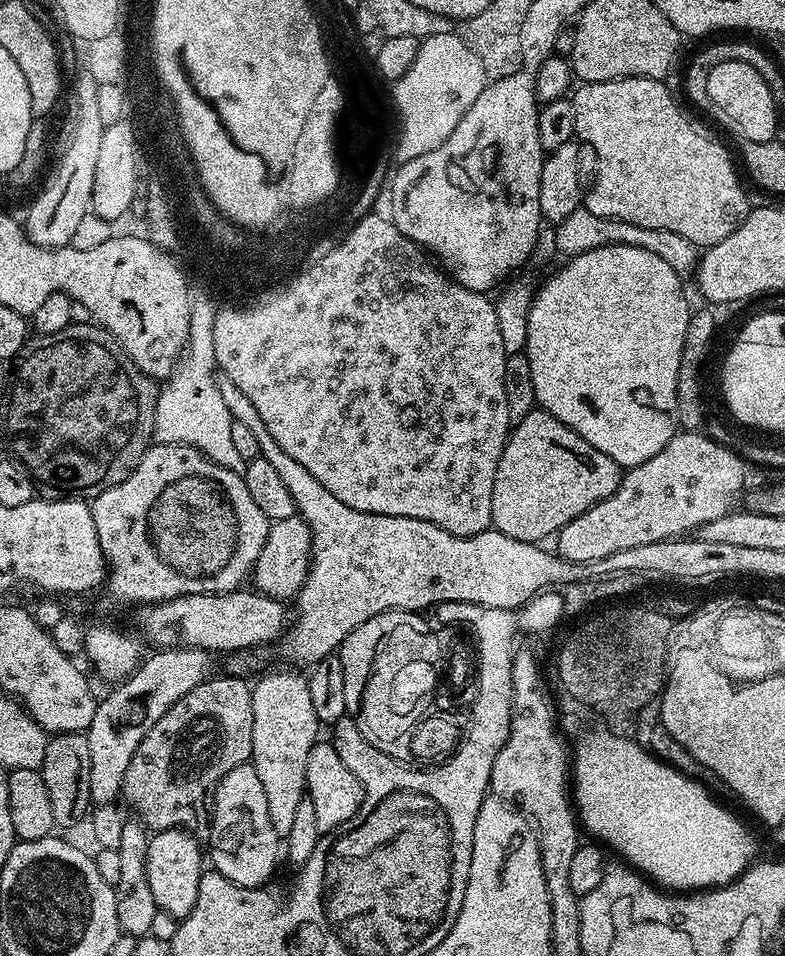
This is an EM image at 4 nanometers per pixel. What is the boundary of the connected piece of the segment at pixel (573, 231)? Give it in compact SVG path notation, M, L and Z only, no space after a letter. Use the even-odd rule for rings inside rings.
M583 206L574 210L570 218L555 225L554 232L556 232L556 248L564 258L584 254L586 250L594 250L607 244L629 244L642 250L650 250L650 254L658 254L662 262L670 262L670 270L674 270L674 274L678 274L681 278L691 277L698 263L697 245L692 244L690 238L682 238L682 234L674 234L674 230L654 230L646 226L634 226L630 222L602 218L598 214L590 214L590 210Z

